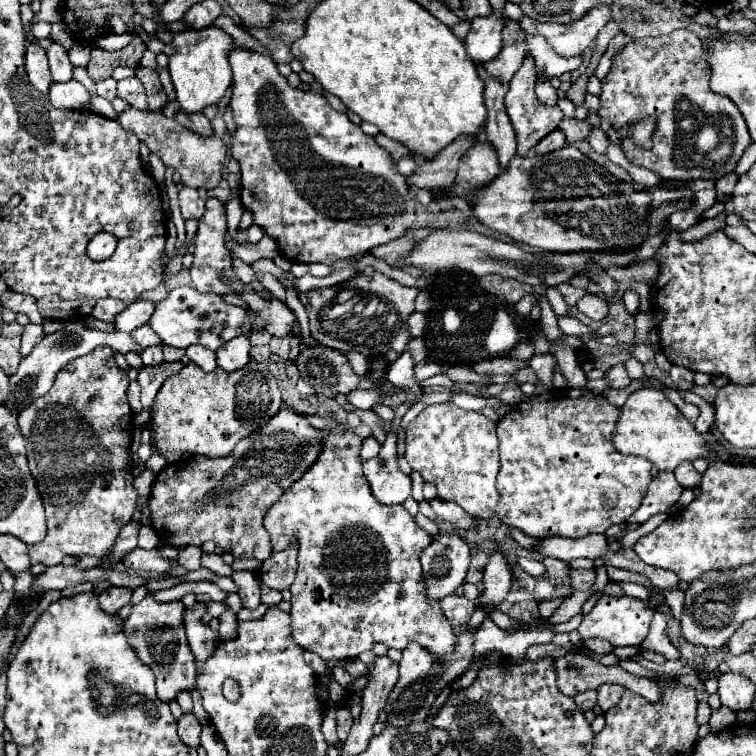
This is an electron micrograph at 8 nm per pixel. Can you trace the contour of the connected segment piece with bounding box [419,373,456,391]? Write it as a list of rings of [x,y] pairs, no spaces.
[[[440,373],[428,378],[419,383],[419,386],[421,388],[426,386],[443,386],[448,388],[450,391],[456,390],[456,384],[445,373]]]

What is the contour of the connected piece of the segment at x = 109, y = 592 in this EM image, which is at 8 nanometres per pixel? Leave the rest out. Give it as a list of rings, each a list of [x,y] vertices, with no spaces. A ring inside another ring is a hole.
[[[109,587],[99,593],[99,607],[109,615],[115,615],[129,601],[131,601],[131,589],[127,587]]]

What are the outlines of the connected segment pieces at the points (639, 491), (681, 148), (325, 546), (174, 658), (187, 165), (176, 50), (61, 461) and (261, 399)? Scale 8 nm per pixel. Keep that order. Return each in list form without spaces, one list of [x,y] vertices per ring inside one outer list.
[[[553,389],[553,391],[549,391],[541,397],[533,397],[529,401],[517,403],[497,423],[499,457],[501,457],[501,469],[499,469],[499,475],[497,475],[497,491],[499,491],[501,499],[499,499],[499,505],[495,509],[495,515],[505,525],[515,527],[515,529],[523,531],[525,535],[539,537],[539,539],[547,539],[547,537],[571,537],[571,539],[587,537],[591,533],[605,533],[607,527],[627,521],[639,509],[653,477],[651,477],[651,463],[647,463],[647,459],[639,459],[639,457],[633,457],[633,455],[621,455],[619,451],[615,451],[615,447],[611,443],[611,429],[613,429],[617,417],[619,417],[619,409],[615,405],[611,405],[603,395],[597,395],[597,393],[587,391],[587,389]]]
[[[679,29],[669,35],[661,37],[647,37],[641,41],[631,41],[625,45],[611,61],[611,69],[607,77],[601,81],[601,107],[597,115],[601,119],[607,119],[615,131],[627,131],[635,123],[639,123],[645,117],[655,119],[655,133],[653,133],[653,147],[643,149],[633,139],[623,137],[621,149],[625,157],[637,165],[645,167],[653,173],[657,173],[665,181],[693,181],[693,179],[721,179],[735,171],[741,155],[751,145],[751,137],[745,125],[745,119],[737,105],[727,97],[713,93],[709,89],[709,77],[711,77],[711,65],[707,63],[709,51],[705,49],[703,41],[687,31]]]
[[[345,429],[345,431],[323,431],[325,437],[321,441],[321,453],[319,457],[315,459],[315,463],[303,473],[301,479],[297,479],[273,505],[271,509],[267,511],[267,517],[263,519],[265,523],[265,529],[273,535],[273,549],[275,551],[283,551],[287,549],[291,543],[297,545],[297,551],[299,551],[299,567],[297,567],[297,575],[295,575],[295,581],[293,585],[289,587],[291,589],[291,639],[305,651],[311,651],[311,653],[317,653],[321,659],[325,661],[331,661],[331,659],[337,659],[337,661],[343,661],[343,659],[355,659],[359,653],[371,649],[371,645],[375,641],[381,641],[389,647],[395,647],[395,649],[405,649],[407,645],[411,643],[419,643],[423,649],[427,649],[431,655],[435,655],[437,659],[443,659],[445,655],[453,653],[455,649],[455,641],[457,637],[453,635],[453,629],[449,625],[449,621],[445,619],[441,607],[431,607],[425,599],[425,587],[423,587],[423,573],[421,573],[421,563],[419,563],[419,555],[421,551],[433,541],[431,535],[427,535],[423,529],[419,529],[413,521],[413,517],[403,509],[403,505],[379,505],[379,501],[375,501],[375,497],[371,495],[371,489],[369,489],[369,483],[367,479],[363,479],[363,471],[361,471],[361,459],[359,459],[359,453],[361,453],[361,437],[355,435],[353,431]]]
[[[149,593],[141,603],[137,603],[131,611],[131,615],[125,619],[123,629],[127,643],[135,649],[137,657],[149,665],[157,677],[157,695],[159,699],[165,699],[165,703],[173,701],[177,691],[181,689],[193,689],[195,687],[195,657],[189,651],[187,637],[185,637],[185,625],[183,625],[183,601],[169,601],[169,603],[157,603],[153,593]]]
[[[131,107],[123,113],[119,113],[117,121],[125,131],[133,131],[139,137],[139,141],[149,147],[151,153],[159,155],[161,161],[165,163],[165,167],[173,167],[175,171],[179,171],[183,185],[189,185],[195,189],[199,189],[199,187],[213,189],[221,183],[223,167],[225,167],[225,159],[227,159],[227,147],[223,145],[223,141],[219,137],[203,139],[197,133],[179,125],[177,121],[167,119],[161,111],[151,113],[151,111],[139,111],[139,109]]]
[[[205,27],[199,31],[179,31],[173,33],[173,41],[165,45],[165,53],[169,55],[169,73],[177,91],[177,101],[181,109],[191,115],[199,113],[209,105],[217,105],[229,85],[233,83],[231,67],[227,61],[227,51],[233,49],[233,37],[227,35],[219,27]]]
[[[103,345],[103,347],[97,347],[95,351],[79,357],[79,359],[73,359],[71,363],[67,363],[67,367],[63,367],[59,371],[59,375],[55,377],[55,383],[49,391],[49,395],[37,399],[33,405],[39,405],[39,431],[37,431],[37,425],[35,429],[31,429],[31,425],[27,429],[23,429],[23,435],[27,439],[27,461],[29,461],[29,469],[31,469],[31,475],[35,477],[35,483],[39,487],[39,493],[41,493],[41,501],[43,501],[43,507],[45,507],[45,515],[47,515],[47,535],[41,543],[35,543],[35,545],[29,545],[29,559],[31,563],[43,563],[43,565],[59,565],[63,561],[63,557],[67,555],[93,555],[93,557],[101,557],[103,553],[107,553],[119,531],[125,527],[125,517],[133,517],[133,511],[135,511],[135,491],[131,487],[133,483],[133,465],[131,465],[131,457],[129,457],[129,443],[131,443],[131,433],[133,433],[133,425],[131,425],[131,419],[133,419],[133,411],[127,403],[127,397],[125,397],[125,391],[127,391],[127,385],[129,385],[129,377],[125,371],[121,371],[113,359],[113,349]]]
[[[251,361],[237,371],[223,371],[217,367],[215,371],[205,373],[195,363],[187,363],[177,375],[171,375],[161,389],[157,391],[149,413],[151,413],[151,427],[153,427],[153,441],[151,445],[161,453],[179,451],[191,455],[205,455],[205,457],[225,457],[233,451],[233,447],[263,427],[269,419],[273,419],[281,409],[281,391],[277,379],[269,373],[269,367],[259,361]]]

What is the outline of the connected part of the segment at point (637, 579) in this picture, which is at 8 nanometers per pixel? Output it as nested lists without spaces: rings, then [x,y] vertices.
[[[605,565],[607,569],[607,575],[611,581],[633,581],[633,583],[647,583],[647,577],[645,575],[637,575],[637,573],[631,573],[631,571],[625,571],[625,569],[617,569],[617,567],[609,567]]]

